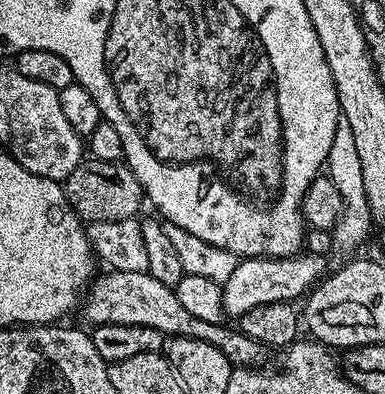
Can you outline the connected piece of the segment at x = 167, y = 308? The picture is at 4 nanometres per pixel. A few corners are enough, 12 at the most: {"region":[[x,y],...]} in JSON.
{"region":[[113,269],[89,284],[89,326],[154,327],[202,339],[233,367],[265,364],[239,327],[206,323],[149,273]]}

